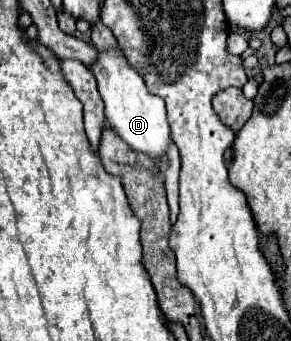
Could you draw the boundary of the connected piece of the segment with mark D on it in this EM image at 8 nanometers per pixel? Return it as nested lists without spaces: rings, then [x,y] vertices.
[[[119,48],[99,52],[99,62],[95,62],[95,66],[91,66],[91,72],[97,80],[99,94],[105,102],[107,124],[129,148],[149,156],[161,168],[163,158],[167,158],[167,150],[171,144],[171,130],[169,130],[163,100],[145,90],[143,78],[127,64],[127,60]]]

